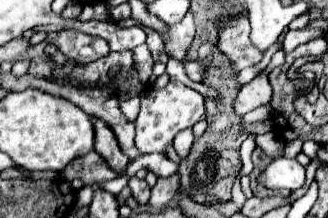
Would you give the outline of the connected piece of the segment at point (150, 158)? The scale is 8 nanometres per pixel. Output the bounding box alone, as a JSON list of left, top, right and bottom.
[126,152,178,178]

